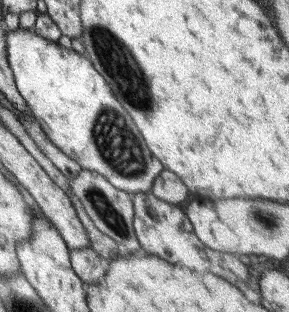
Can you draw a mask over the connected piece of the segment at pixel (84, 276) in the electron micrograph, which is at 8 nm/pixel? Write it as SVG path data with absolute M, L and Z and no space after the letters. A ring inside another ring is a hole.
M91 246L70 249L71 264L84 284L98 284L104 280L105 262Z

